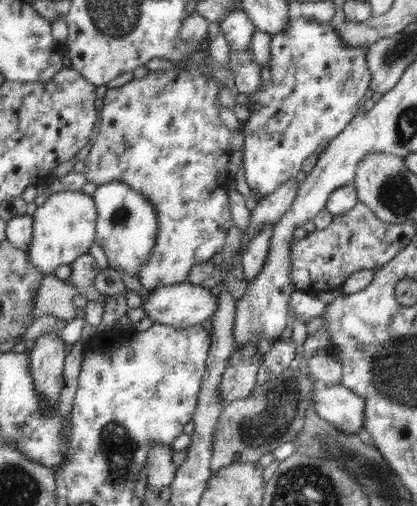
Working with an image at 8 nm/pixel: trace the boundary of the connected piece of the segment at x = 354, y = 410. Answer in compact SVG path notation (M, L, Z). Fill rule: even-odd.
M318 385L311 392L314 412L334 429L356 434L362 428L363 400L342 385Z

